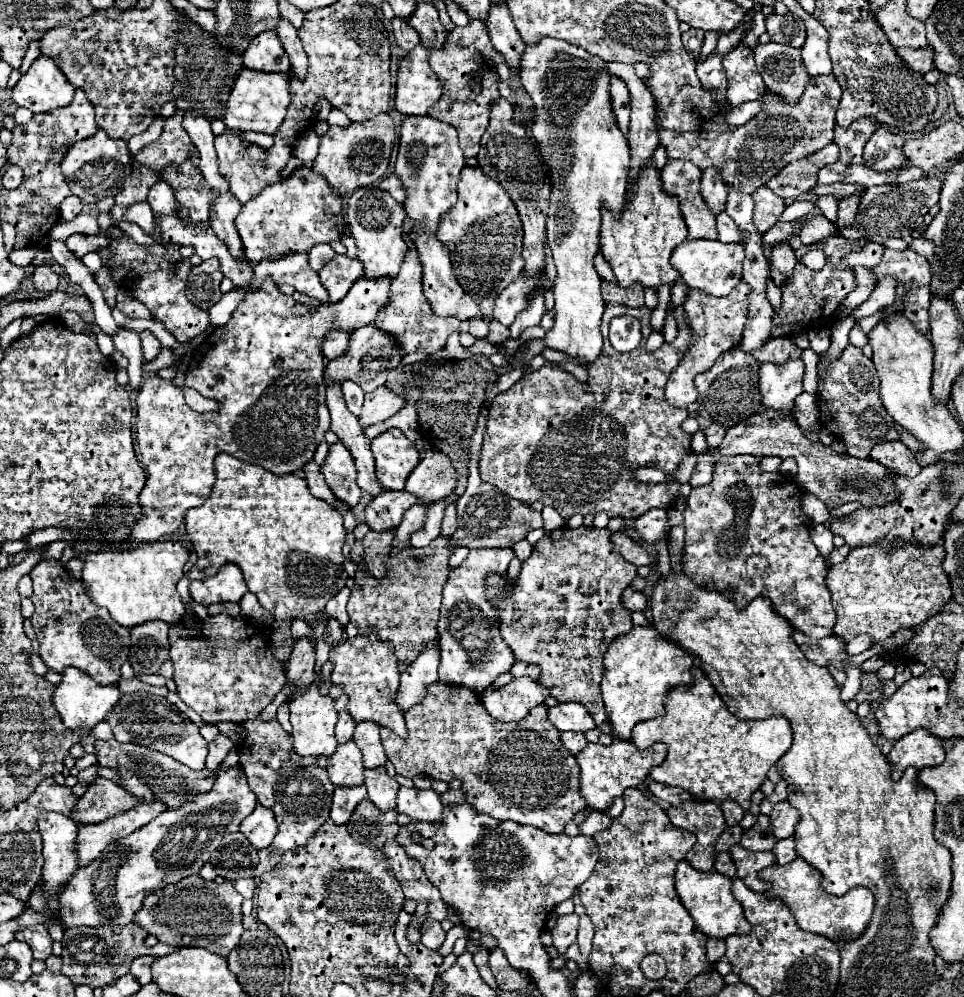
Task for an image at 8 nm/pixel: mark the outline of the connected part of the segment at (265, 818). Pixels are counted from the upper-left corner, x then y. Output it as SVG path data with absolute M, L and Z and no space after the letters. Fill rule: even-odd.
M256 806L256 810L240 824L240 832L250 840L250 844L256 850L268 848L276 836L276 830L278 830L278 824L272 810L264 806Z

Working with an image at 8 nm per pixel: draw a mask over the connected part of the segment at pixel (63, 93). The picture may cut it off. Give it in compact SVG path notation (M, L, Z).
M40 56L12 90L16 106L24 106L34 114L68 106L72 98L74 86L68 84L56 62L46 56Z

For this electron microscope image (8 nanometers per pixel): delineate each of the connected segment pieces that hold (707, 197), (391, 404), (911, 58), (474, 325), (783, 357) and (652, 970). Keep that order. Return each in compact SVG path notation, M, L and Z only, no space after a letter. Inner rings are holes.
M704 170L702 174L702 182L700 182L700 194L704 198L704 202L708 202L708 208L712 210L712 214L720 214L726 208L726 198L728 198L728 190L718 174L718 170Z
M380 386L374 392L366 394L366 400L364 400L364 406L362 406L362 416L360 416L360 426L366 428L366 426L388 420L404 404L406 404L404 396L388 390L386 386Z
M898 48L902 60L916 72L926 74L934 70L934 50L928 48Z
M470 320L468 332L470 332L474 338L484 338L484 336L488 334L488 322L486 322L486 320Z
M786 336L770 338L760 350L754 352L754 358L758 362L772 362L772 364L784 364L788 358L800 358L802 350Z
M648 954L642 960L642 972L648 980L660 980L666 974L666 964L658 954Z

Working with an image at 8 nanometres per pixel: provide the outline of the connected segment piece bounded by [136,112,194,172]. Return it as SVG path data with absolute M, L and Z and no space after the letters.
M176 112L174 116L166 118L162 136L156 142L144 146L136 154L136 160L140 160L146 166L152 166L158 172L162 172L162 168L170 162L180 164L180 162L188 160L188 150L194 144L182 128L182 118L184 118L184 112Z

